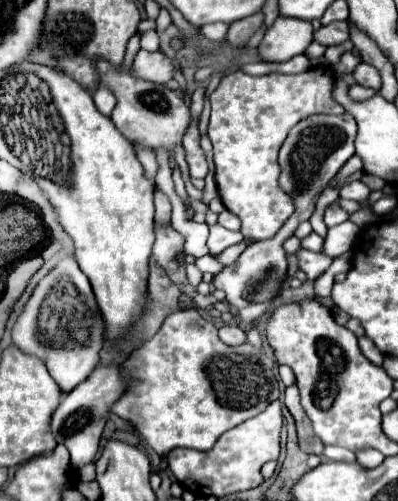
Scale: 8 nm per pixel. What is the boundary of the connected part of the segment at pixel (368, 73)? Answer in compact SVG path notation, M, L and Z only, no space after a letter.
M360 64L356 70L354 70L354 78L356 78L356 82L360 84L360 86L368 86L368 88L372 88L372 90L380 90L380 74L378 74L378 70L374 68L374 66L370 66L370 64Z

